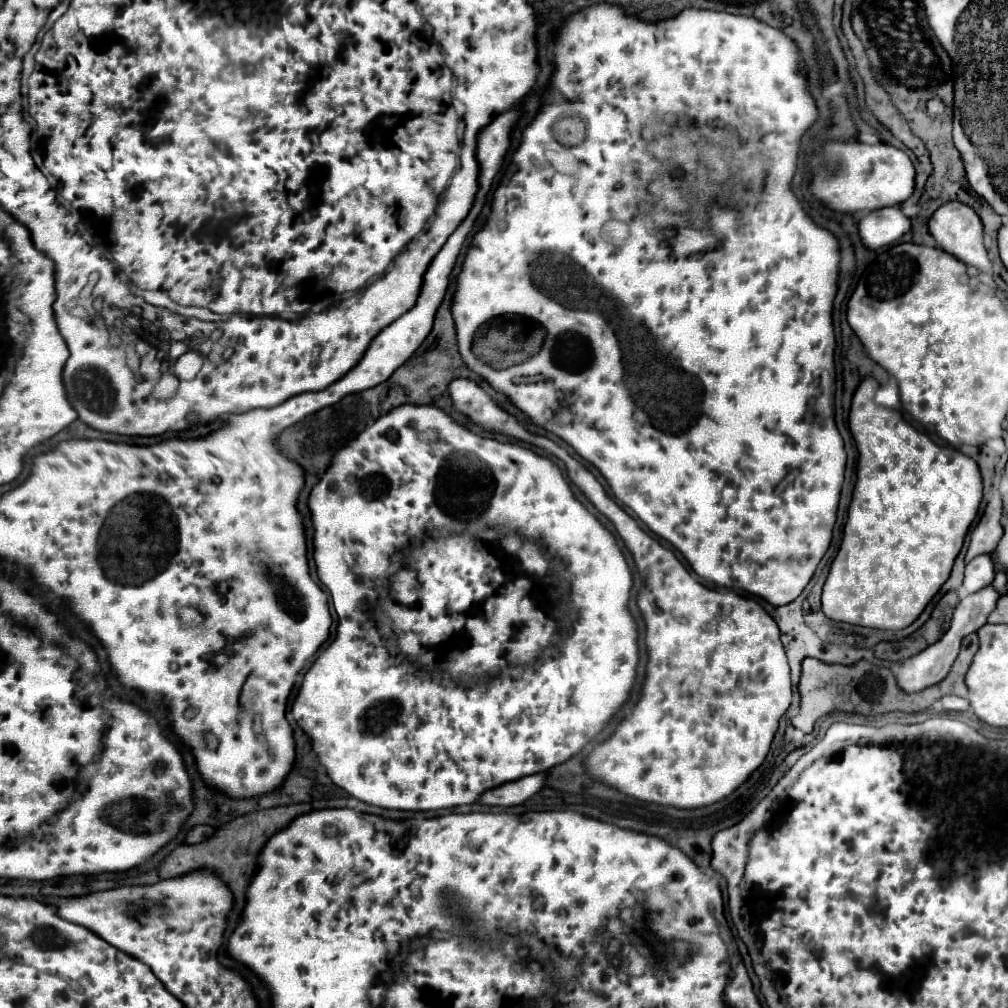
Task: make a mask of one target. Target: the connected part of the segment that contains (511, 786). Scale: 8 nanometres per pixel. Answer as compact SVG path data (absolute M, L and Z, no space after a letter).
M530 775L520 781L510 781L504 785L498 785L496 789L488 789L488 793L482 793L478 803L482 805L496 805L496 807L510 807L524 803L528 797L532 797L540 787L544 785L544 775Z

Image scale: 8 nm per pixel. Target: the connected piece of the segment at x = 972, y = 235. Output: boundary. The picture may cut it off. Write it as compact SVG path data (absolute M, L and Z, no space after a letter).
M950 201L944 203L930 219L928 223L932 237L936 239L938 247L942 247L946 253L954 255L956 259L964 261L966 265L974 265L984 273L992 273L992 263L988 259L988 251L984 249L984 227L980 225L980 217L976 217L976 211L972 211L968 205Z

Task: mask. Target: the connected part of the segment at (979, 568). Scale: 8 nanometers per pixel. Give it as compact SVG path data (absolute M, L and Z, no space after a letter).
M980 555L972 563L966 565L964 589L968 593L976 593L976 591L988 587L994 581L994 575L996 575L996 571L994 571L992 557L990 555Z

